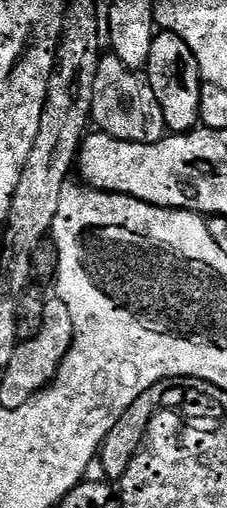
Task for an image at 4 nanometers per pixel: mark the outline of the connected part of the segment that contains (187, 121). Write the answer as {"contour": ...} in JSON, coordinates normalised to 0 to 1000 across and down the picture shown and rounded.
{"contour":[[[718,59],[692,61],[661,98],[643,148],[652,167],[678,177],[678,193],[705,197],[727,246],[753,258],[762,252],[775,260],[828,260],[846,250],[868,250],[881,244],[881,169],[890,159],[872,122],[855,114],[837,91],[819,91],[819,83],[802,83],[802,75],[784,75],[784,67]]]}

